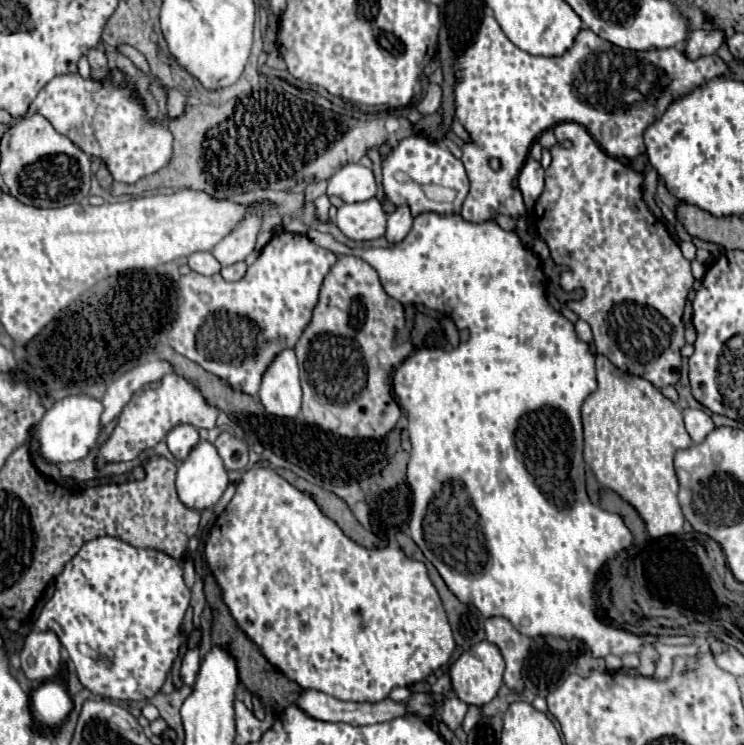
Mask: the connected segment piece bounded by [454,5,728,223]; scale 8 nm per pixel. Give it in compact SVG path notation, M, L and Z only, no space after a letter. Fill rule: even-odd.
M484 5L484 17L480 21L480 29L476 33L474 43L456 57L456 117L470 133L472 141L462 149L462 163L466 167L470 179L470 193L462 203L462 217L472 223L488 221L496 213L504 213L512 219L524 215L524 201L520 191L516 189L516 177L528 157L532 143L538 139L540 133L546 129L574 121L584 125L594 141L616 159L634 159L636 155L644 153L644 131L656 123L670 103L686 97L694 89L702 87L710 79L728 75L728 65L718 55L688 59L682 51L670 49L654 49L654 51L628 51L608 43L606 39L598 37L590 29L580 29L574 39L574 45L560 57L536 57L522 49L518 49L500 29L498 21L490 17L490 9ZM490 157L500 159L500 169L494 171L488 165Z

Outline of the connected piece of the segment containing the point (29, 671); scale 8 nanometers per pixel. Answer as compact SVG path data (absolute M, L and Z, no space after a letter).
M30 631L20 649L22 671L28 679L52 679L60 667L60 641L54 631Z

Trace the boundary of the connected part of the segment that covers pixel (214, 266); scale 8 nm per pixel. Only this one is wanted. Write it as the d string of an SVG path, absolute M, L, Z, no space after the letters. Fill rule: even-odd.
M192 253L188 257L188 267L200 275L216 275L220 273L220 263L212 253Z

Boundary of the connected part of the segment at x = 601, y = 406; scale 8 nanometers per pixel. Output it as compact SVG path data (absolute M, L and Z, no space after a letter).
M596 355L598 389L586 397L582 405L582 427L584 427L584 461L594 471L596 479L616 491L624 501L636 507L646 521L646 529L652 537L676 535L682 531L684 515L678 503L678 481L672 465L672 457L678 449L690 447L692 439L682 423L682 409L678 409L668 397L664 397L644 377L630 375L612 365L604 355Z

